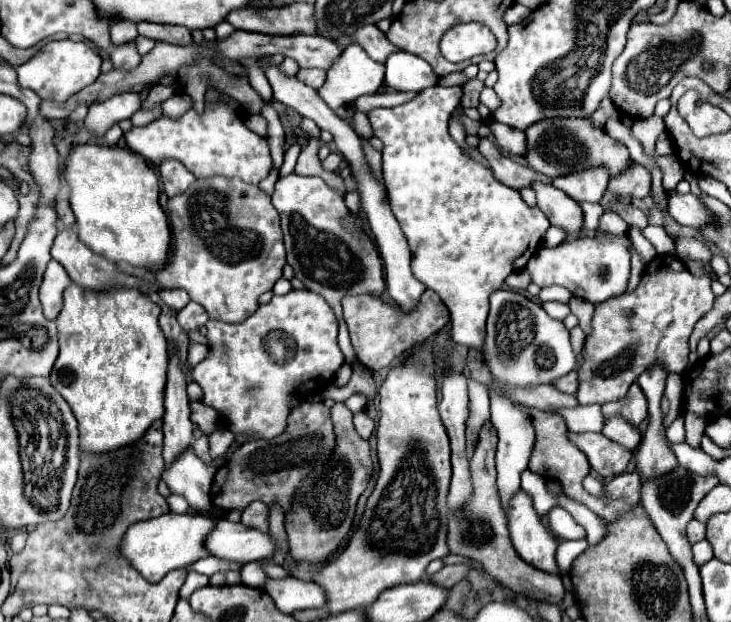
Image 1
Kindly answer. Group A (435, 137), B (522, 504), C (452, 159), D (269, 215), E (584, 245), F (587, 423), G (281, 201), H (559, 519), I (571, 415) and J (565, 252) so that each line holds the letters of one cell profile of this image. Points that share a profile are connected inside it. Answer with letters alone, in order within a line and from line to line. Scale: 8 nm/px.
A C
B
D
E J
F I
G
H

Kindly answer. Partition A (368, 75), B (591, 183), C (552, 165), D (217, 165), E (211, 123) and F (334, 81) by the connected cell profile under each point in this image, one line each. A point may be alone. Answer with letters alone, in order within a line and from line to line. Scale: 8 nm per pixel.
A F
B
C
D E

